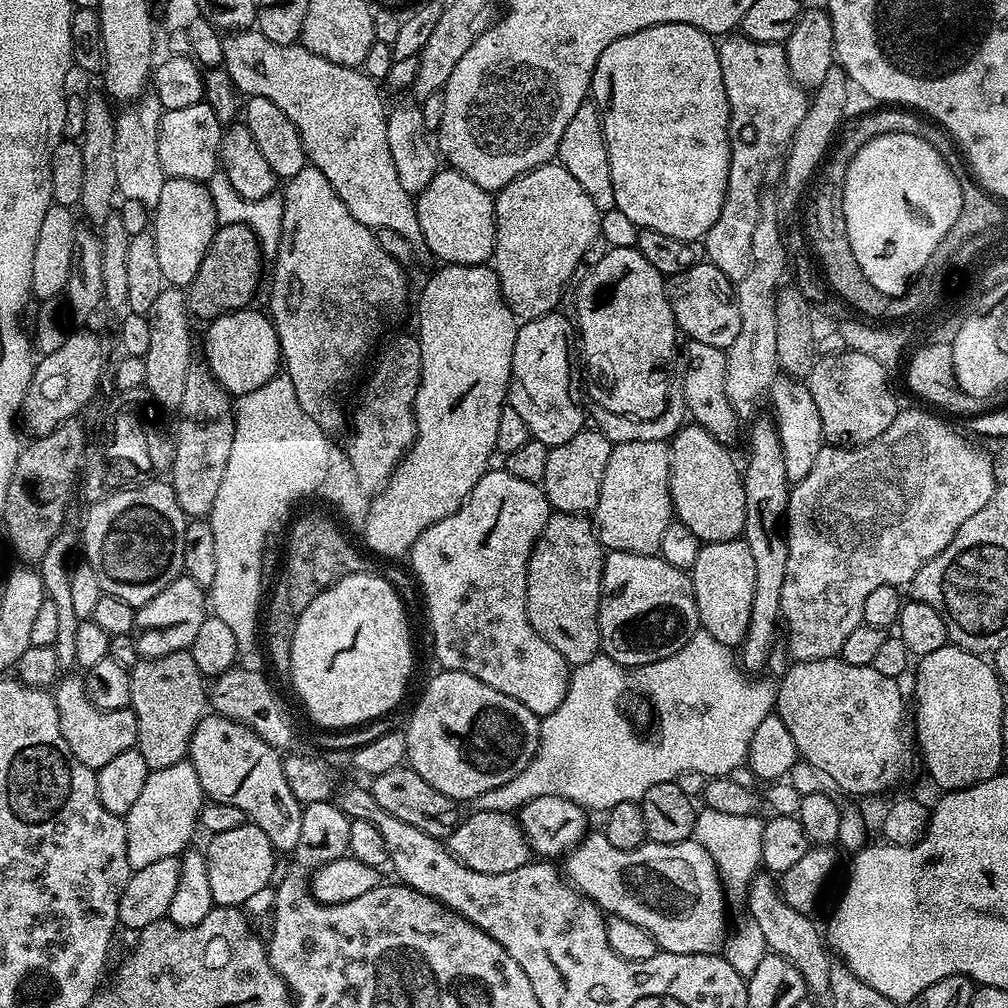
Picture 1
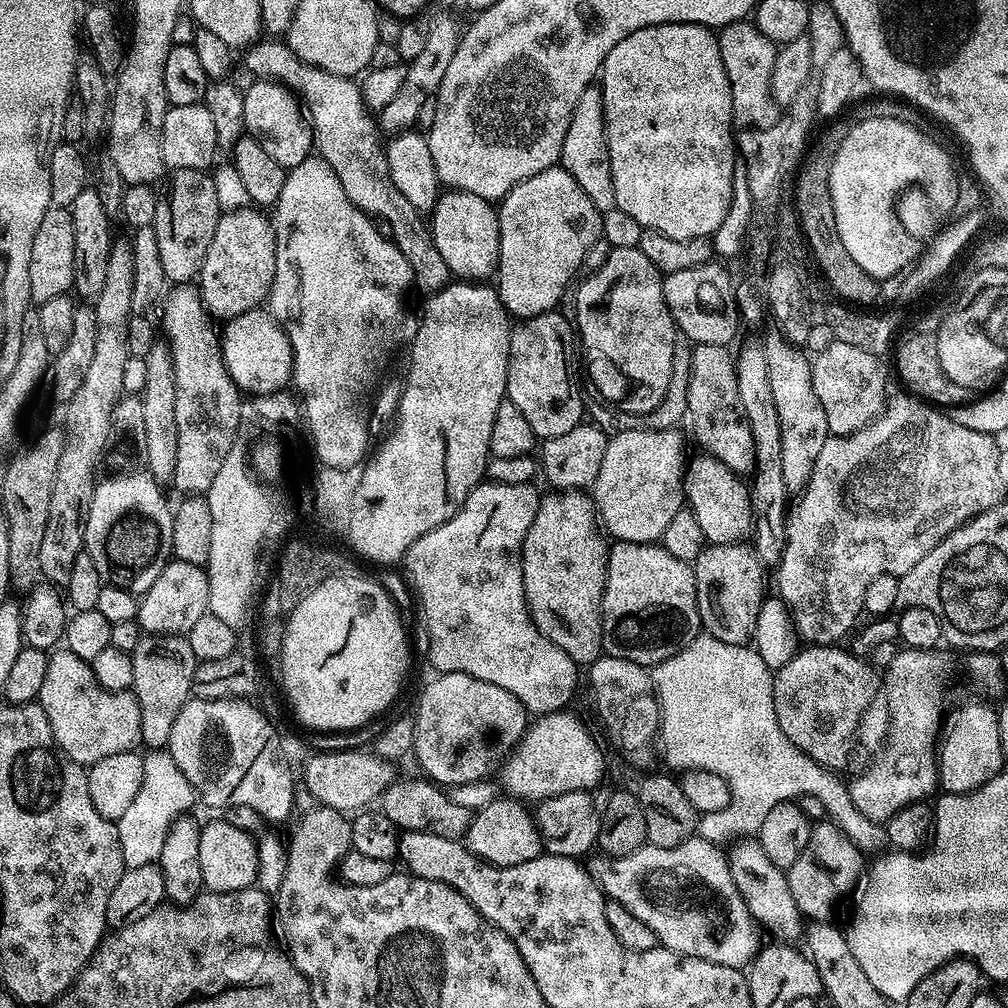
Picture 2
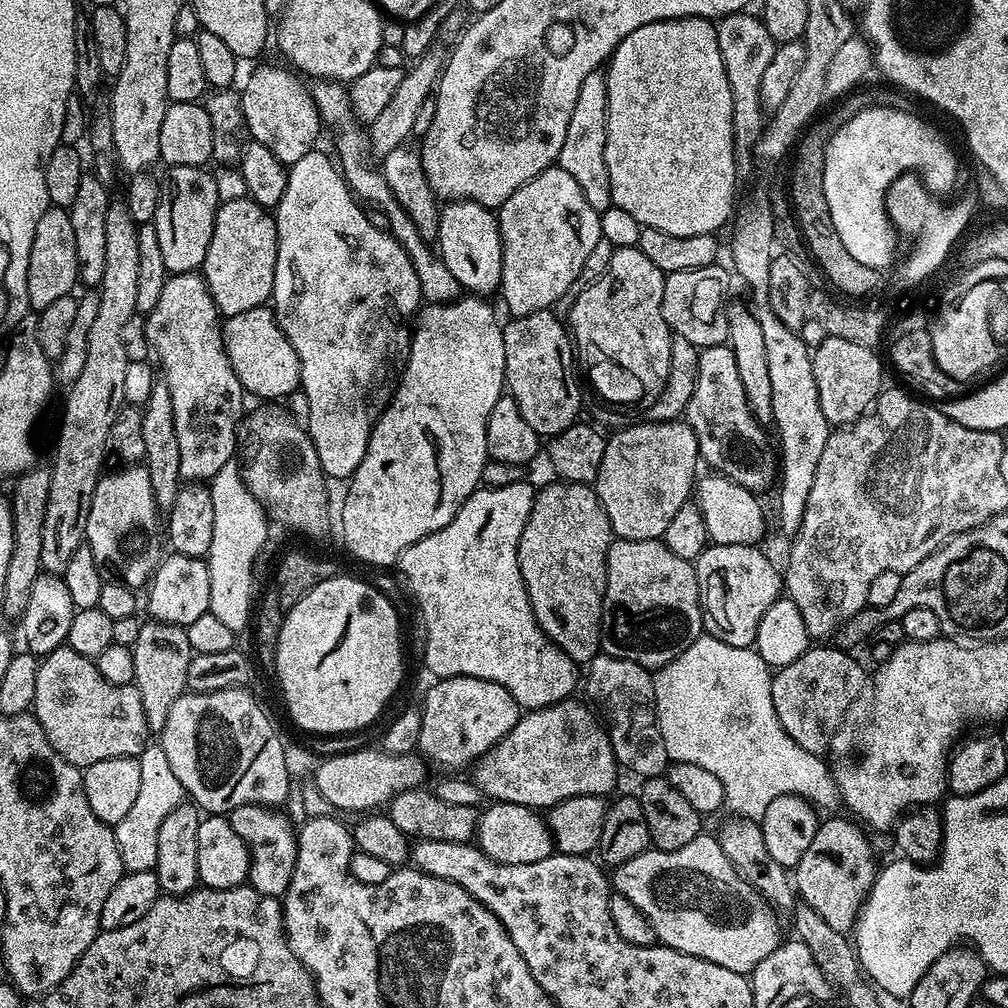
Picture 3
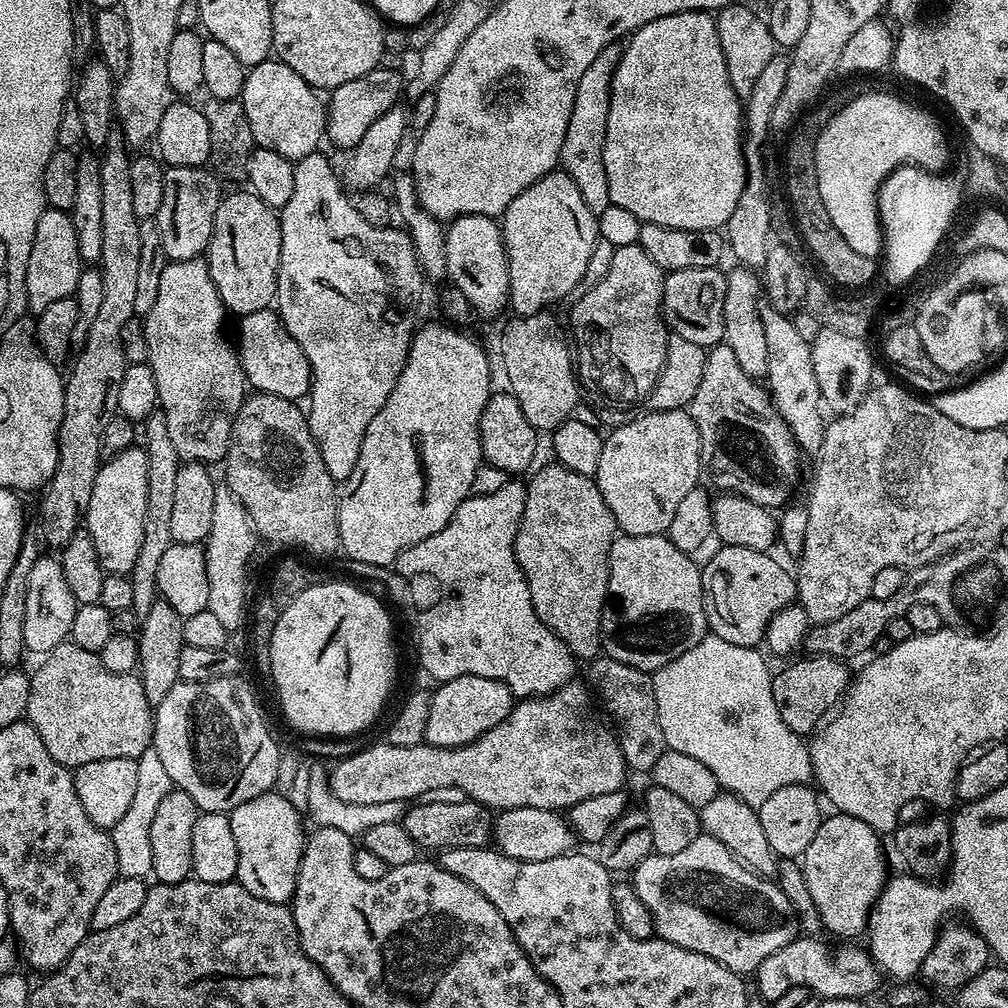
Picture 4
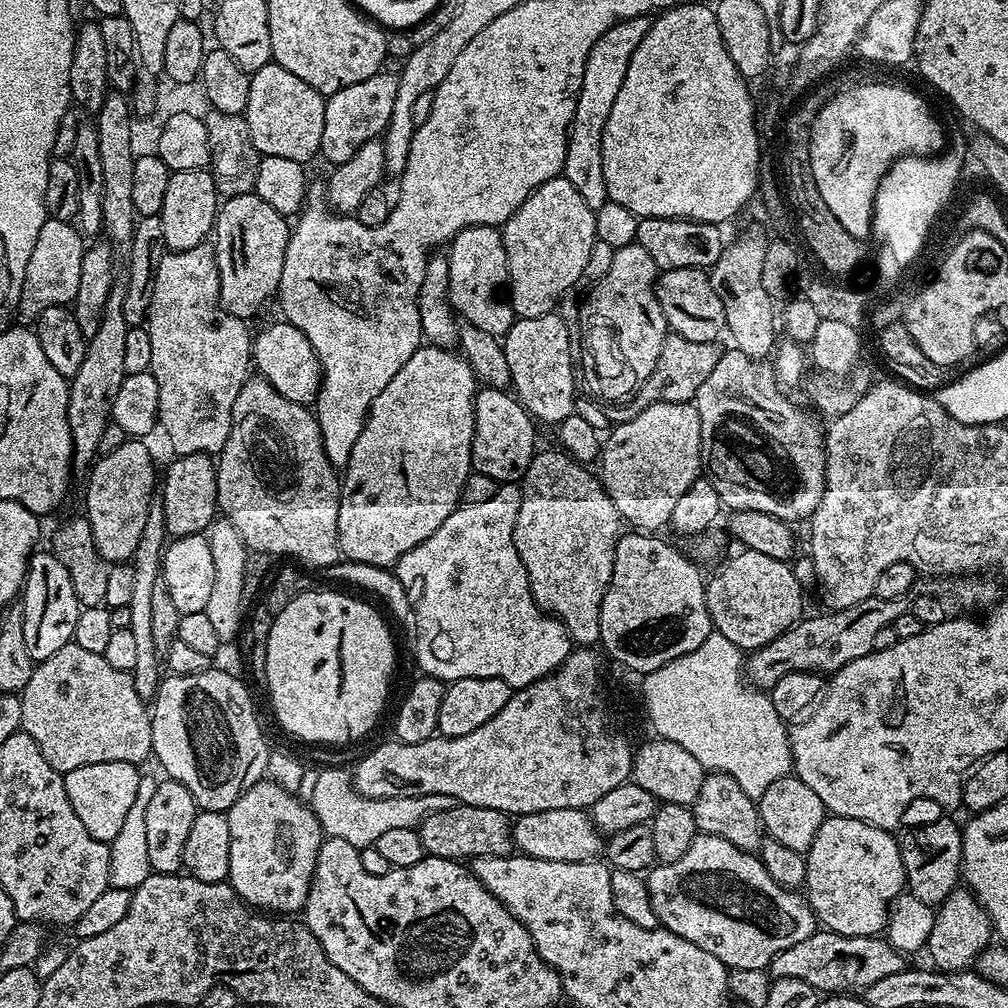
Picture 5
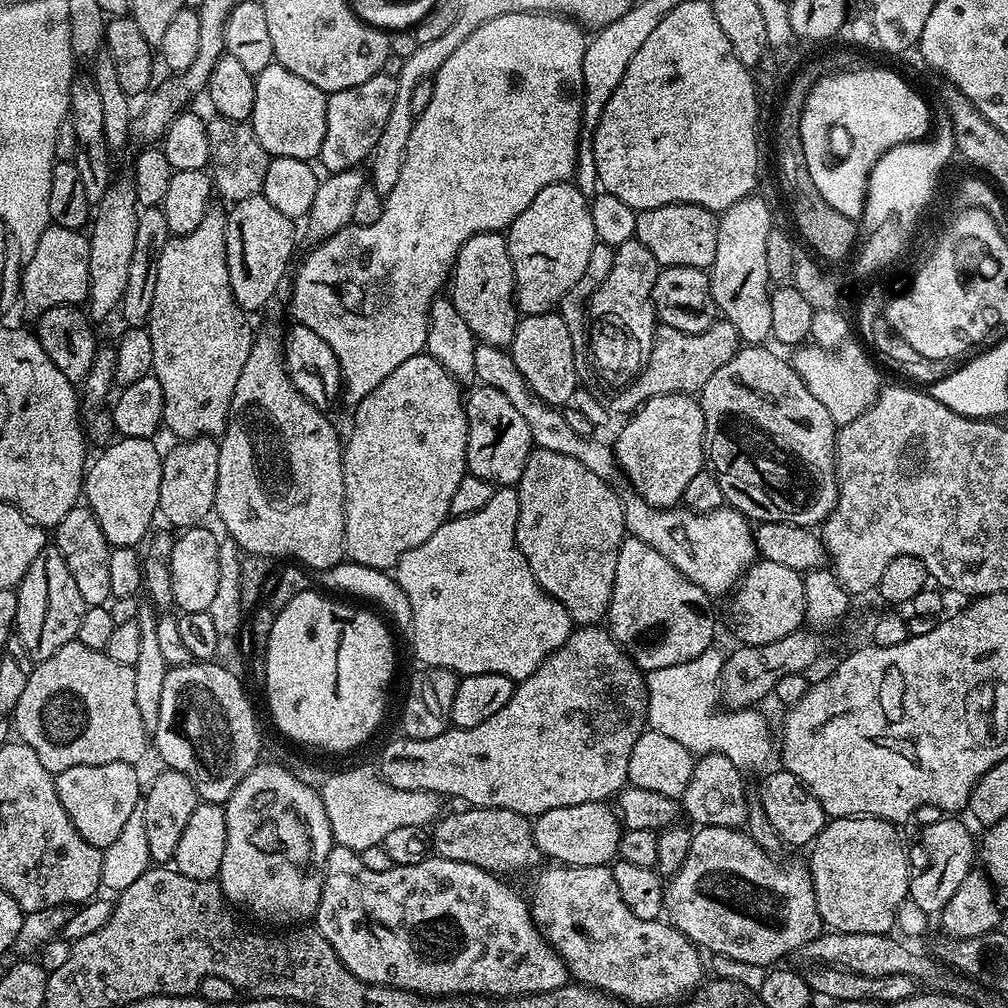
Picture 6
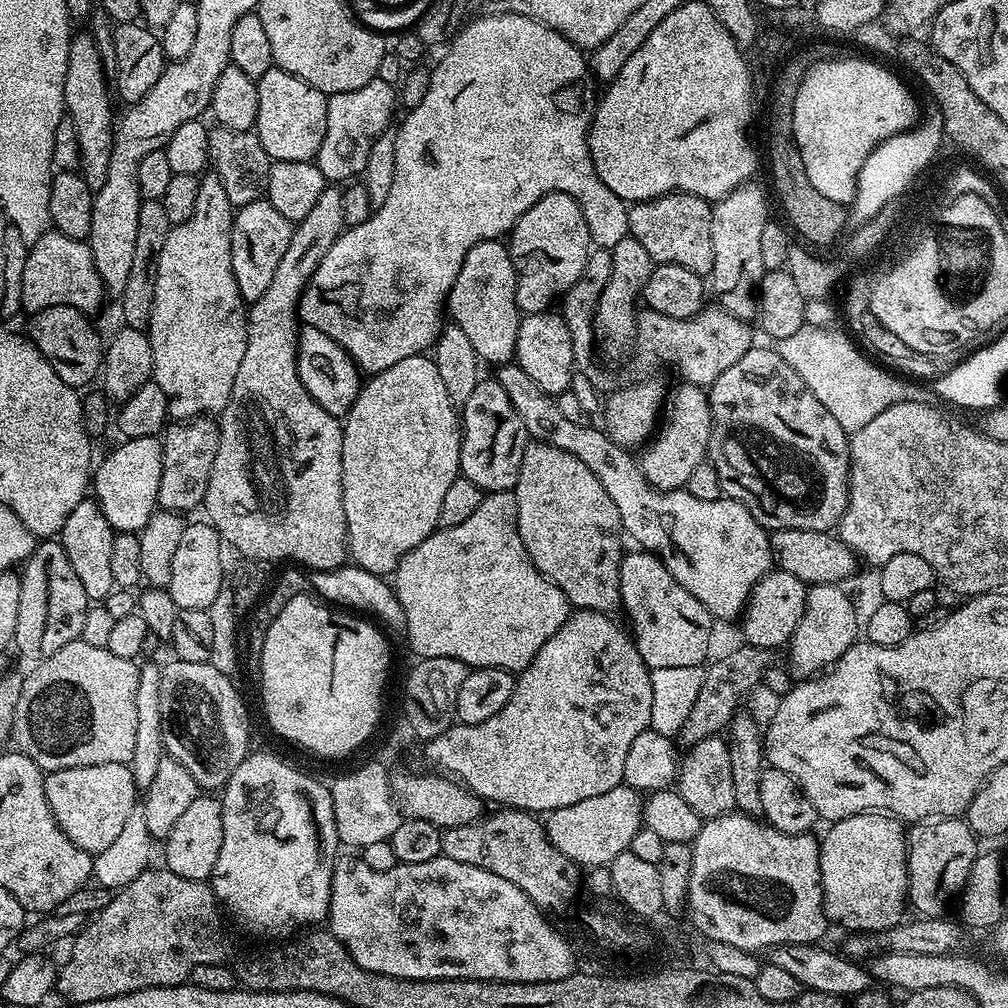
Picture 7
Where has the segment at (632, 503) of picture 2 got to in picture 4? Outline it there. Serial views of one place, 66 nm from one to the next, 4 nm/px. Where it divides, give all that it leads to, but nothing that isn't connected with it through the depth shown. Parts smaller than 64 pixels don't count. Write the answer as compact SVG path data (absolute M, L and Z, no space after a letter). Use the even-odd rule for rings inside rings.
M645 411L604 436L602 458L594 477L606 506L626 536L658 536L667 533L678 505L701 483L700 435L691 411Z

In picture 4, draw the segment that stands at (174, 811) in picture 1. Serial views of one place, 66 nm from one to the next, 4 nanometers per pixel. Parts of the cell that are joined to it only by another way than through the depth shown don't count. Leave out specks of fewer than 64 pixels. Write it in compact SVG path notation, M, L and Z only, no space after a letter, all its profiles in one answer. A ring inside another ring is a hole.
M155 748L145 750L136 761L136 765L138 766L137 789L134 790L133 801L130 802L125 817L110 830L110 835L115 846L115 856L118 858L117 873L124 877L145 879L151 873L153 866L150 825L154 820L155 811L158 810L158 802L162 802L174 785Z

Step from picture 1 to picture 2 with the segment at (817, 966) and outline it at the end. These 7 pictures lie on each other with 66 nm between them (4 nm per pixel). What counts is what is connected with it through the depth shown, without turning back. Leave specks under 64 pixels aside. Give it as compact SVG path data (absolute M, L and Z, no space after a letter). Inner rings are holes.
M744 842L740 846L736 854L729 857L728 865L730 874L734 878L734 886L738 886L753 920L767 935L768 932L772 935L769 937L773 941L796 942L799 936L801 939L806 932L806 918L798 910L794 902L794 894L790 894L785 869L774 866L774 862L766 858L766 850L762 850L758 842Z

